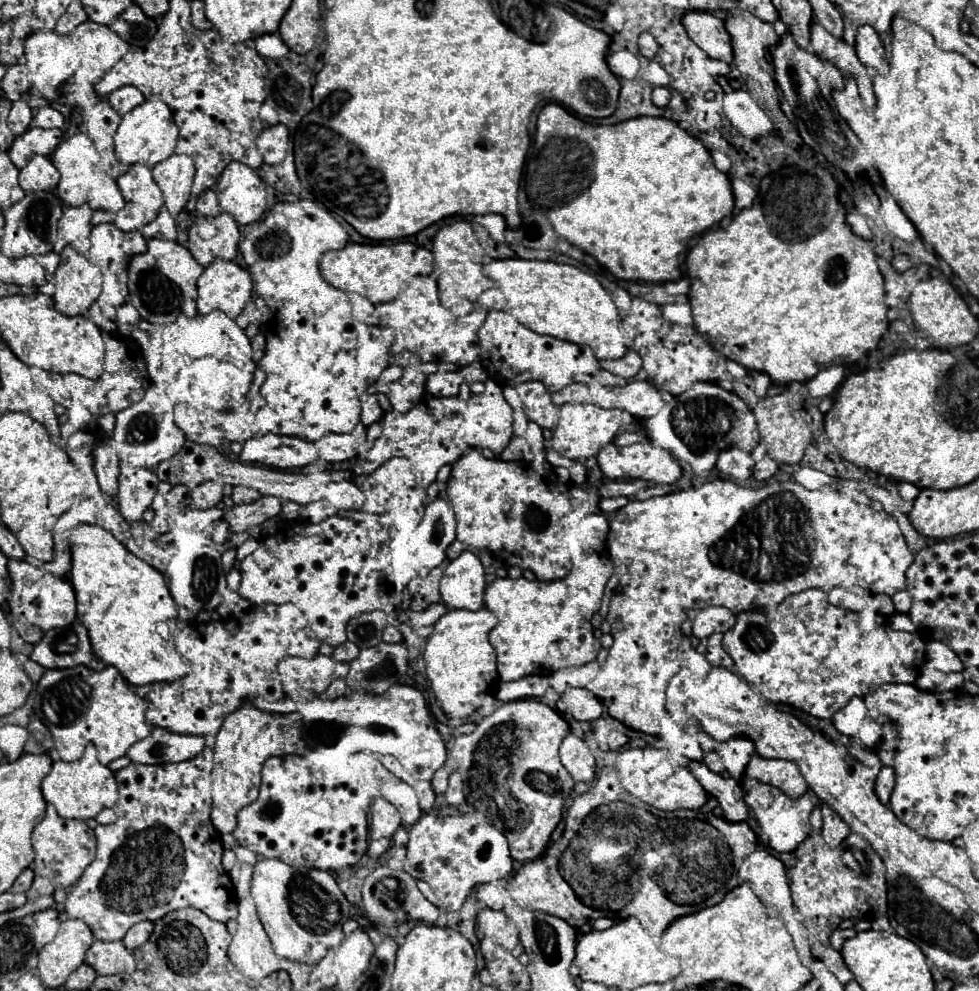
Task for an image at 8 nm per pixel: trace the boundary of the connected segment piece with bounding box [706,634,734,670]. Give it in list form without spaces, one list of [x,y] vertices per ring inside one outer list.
[[[712,634],[708,638],[708,654],[706,654],[708,662],[712,666],[724,666],[724,668],[734,668],[734,662],[732,658],[724,652],[724,646],[722,646],[722,634]]]

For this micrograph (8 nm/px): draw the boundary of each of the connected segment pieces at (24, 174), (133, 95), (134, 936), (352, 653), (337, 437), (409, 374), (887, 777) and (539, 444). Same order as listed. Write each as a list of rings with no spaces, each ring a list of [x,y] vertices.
[[[32,156],[30,162],[20,170],[20,186],[26,192],[36,192],[36,190],[50,190],[58,184],[60,172],[54,166],[50,156]]]
[[[124,84],[122,88],[116,88],[114,92],[108,94],[108,102],[110,102],[120,114],[124,114],[124,112],[128,112],[130,108],[142,104],[142,102],[144,102],[144,96],[142,96],[142,92],[140,92],[138,88],[134,88],[134,86],[130,86],[130,84]]]
[[[148,920],[134,924],[134,926],[128,930],[126,938],[124,938],[126,948],[130,948],[130,950],[132,950],[132,948],[136,948],[136,946],[144,944],[144,942],[148,940],[148,936],[152,934],[152,928],[154,928],[154,924],[152,924],[152,922],[148,922]]]
[[[346,640],[346,642],[342,642],[342,644],[338,644],[338,646],[334,648],[334,658],[336,658],[336,660],[350,662],[350,660],[354,660],[354,658],[358,656],[358,652],[360,652],[360,648],[358,648],[354,642]]]
[[[326,434],[316,442],[318,456],[326,462],[344,462],[356,456],[358,438],[354,434]]]
[[[406,368],[404,376],[398,382],[384,384],[384,394],[388,396],[394,412],[408,412],[412,406],[418,404],[418,400],[424,394],[426,374],[414,368]]]
[[[884,766],[876,778],[876,794],[884,804],[888,804],[892,788],[894,788],[894,770],[890,766]]]
[[[530,422],[530,424],[528,424],[528,430],[526,430],[524,438],[526,438],[526,442],[532,446],[534,452],[544,450],[544,446],[546,446],[544,436],[542,436],[542,428],[540,428],[536,422]]]

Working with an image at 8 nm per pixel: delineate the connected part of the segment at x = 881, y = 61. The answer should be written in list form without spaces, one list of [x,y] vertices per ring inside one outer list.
[[[862,24],[856,32],[856,54],[858,58],[878,70],[878,72],[886,72],[888,70],[888,60],[886,60],[886,50],[882,46],[880,34],[870,26],[870,24]]]

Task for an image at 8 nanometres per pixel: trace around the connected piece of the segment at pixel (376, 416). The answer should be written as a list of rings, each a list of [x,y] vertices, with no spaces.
[[[366,396],[364,404],[362,404],[362,424],[370,426],[374,420],[380,420],[384,416],[384,410],[378,406],[376,396]]]

